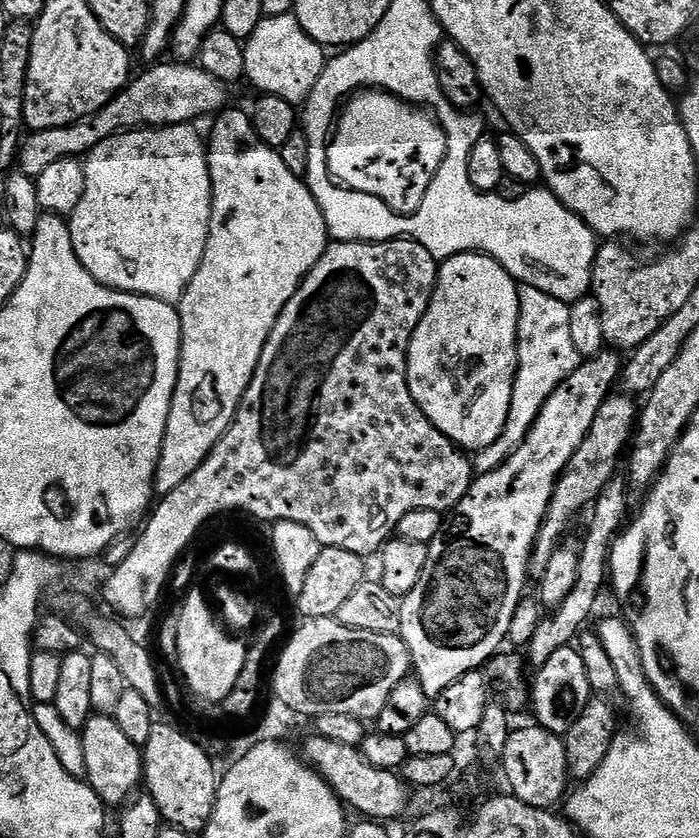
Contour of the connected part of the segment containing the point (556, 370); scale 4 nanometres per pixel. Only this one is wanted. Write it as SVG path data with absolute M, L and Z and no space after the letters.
M520 284L520 317L518 318L518 338L516 339L516 381L510 398L510 414L502 434L490 446L479 449L474 456L477 473L489 472L523 442L526 434L534 426L542 406L558 390L560 383L582 363L582 358L574 346L570 334L570 307L567 303L535 289L534 286Z

